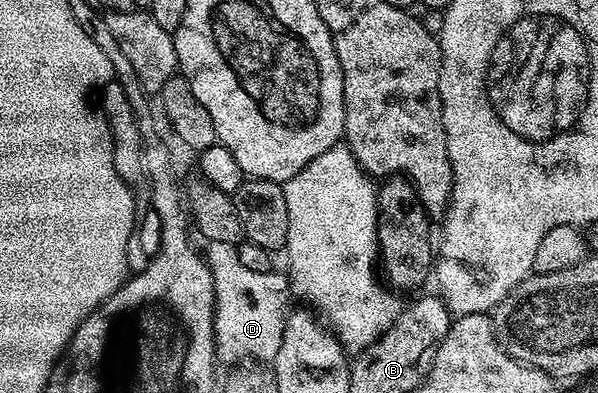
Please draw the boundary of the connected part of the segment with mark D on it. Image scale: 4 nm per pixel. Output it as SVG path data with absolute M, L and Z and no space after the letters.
M210 241L207 242L206 248L208 250L203 250L202 256L208 262L216 288L216 321L217 330L220 332L220 353L224 354L224 358L237 358L241 363L249 359L253 362L271 363L278 355L278 347L282 347L284 326L290 312L289 278L275 271L267 273L250 271L250 267L242 263L239 248L231 241Z

